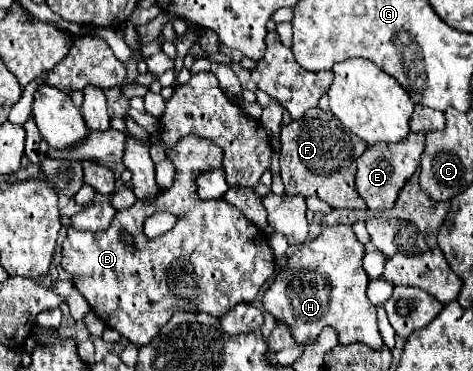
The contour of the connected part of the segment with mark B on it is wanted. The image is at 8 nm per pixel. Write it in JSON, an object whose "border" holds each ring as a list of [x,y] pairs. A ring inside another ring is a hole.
{"border":[[[185,137],[177,147],[169,151],[165,149],[165,153],[177,167],[177,179],[171,189],[161,191],[151,205],[137,201],[131,209],[117,211],[109,229],[105,231],[77,231],[69,227],[67,239],[63,243],[63,267],[67,273],[71,273],[77,291],[87,299],[89,307],[105,321],[107,327],[117,329],[135,345],[147,345],[177,311],[205,311],[209,315],[221,317],[233,309],[233,305],[253,301],[261,285],[275,273],[275,259],[261,229],[257,229],[241,215],[237,207],[229,205],[227,201],[201,201],[197,197],[195,175],[205,169],[221,167],[221,149],[201,137]],[[153,213],[173,213],[177,223],[171,231],[167,231],[167,235],[149,239],[143,233],[143,223]],[[121,233],[129,233],[135,245],[123,243]]]}

